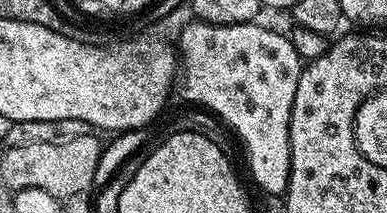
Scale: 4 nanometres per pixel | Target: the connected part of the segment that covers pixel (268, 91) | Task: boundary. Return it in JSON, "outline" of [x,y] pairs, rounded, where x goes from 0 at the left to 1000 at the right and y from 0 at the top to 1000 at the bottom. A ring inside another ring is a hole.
{"outline":[[[496,99],[488,127],[465,146],[460,277],[470,300],[478,455],[496,484],[519,484],[519,507],[535,512],[561,563],[581,582],[589,573],[620,629],[620,653],[641,704],[641,803],[651,817],[654,850],[687,911],[724,925],[744,892],[755,793],[744,592],[760,512],[760,437],[770,437],[780,282],[742,160],[721,164],[693,127],[669,127],[672,117],[661,99],[615,117],[553,117]]]}

